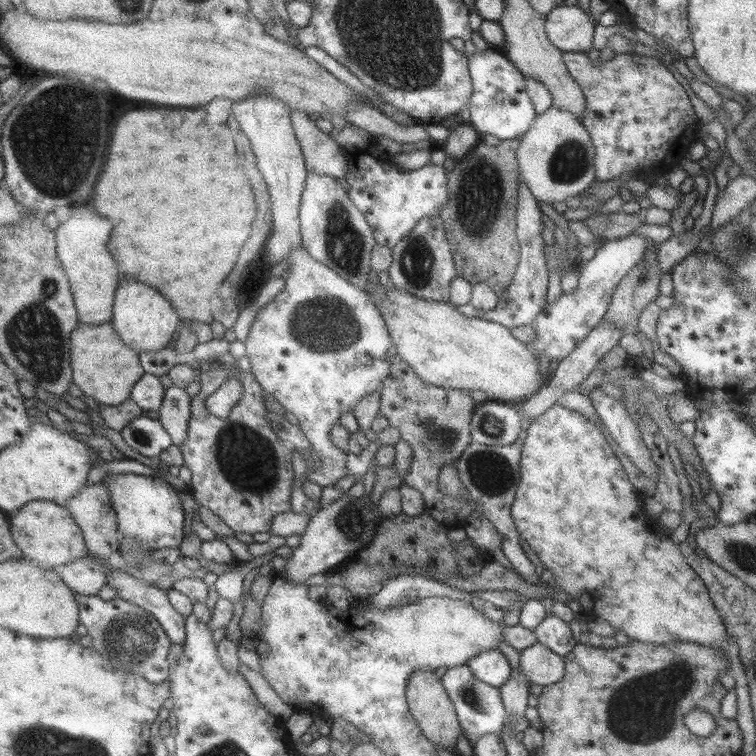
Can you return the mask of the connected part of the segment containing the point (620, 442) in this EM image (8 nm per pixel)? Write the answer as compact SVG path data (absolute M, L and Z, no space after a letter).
M593 388L588 397L595 414L599 416L601 424L607 428L619 450L633 462L633 466L638 468L645 478L655 482L659 467L651 461L651 453L641 440L641 431L629 418L625 408L619 404L619 400L604 395L599 388Z

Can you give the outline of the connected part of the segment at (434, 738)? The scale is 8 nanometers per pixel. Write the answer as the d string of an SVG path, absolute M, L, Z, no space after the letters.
M415 670L409 674L405 684L404 695L412 718L419 726L420 732L431 745L439 749L455 752L457 738L462 729L456 718L452 702L449 700L441 681L433 670Z

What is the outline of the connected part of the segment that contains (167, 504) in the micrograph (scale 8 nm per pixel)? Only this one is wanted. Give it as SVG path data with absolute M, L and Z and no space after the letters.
M135 473L107 474L101 480L107 490L113 510L116 514L116 524L122 538L141 540L149 548L178 548L184 534L184 515L179 496L175 488L159 476L144 476Z

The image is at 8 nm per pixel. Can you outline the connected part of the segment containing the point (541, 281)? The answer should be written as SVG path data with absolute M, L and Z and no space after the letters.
M517 180L517 214L516 214L516 240L520 247L520 260L517 269L513 274L511 283L503 294L498 296L496 306L487 313L475 311L471 304L463 304L456 310L464 316L470 318L481 318L495 322L500 326L508 329L513 327L532 325L537 314L545 307L545 294L547 294L548 284L548 267L546 266L546 258L544 258L543 238L541 237L541 229L543 222L541 221L541 210L537 206L535 197L529 192L527 185L523 181Z

